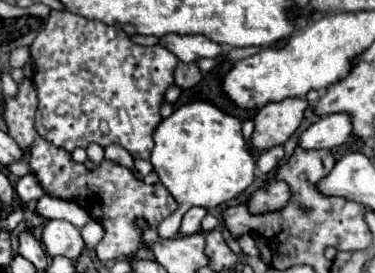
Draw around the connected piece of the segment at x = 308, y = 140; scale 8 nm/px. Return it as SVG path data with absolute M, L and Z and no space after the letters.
M338 112L320 118L306 132L300 134L300 146L304 150L320 150L320 148L336 148L346 144L352 138L352 116Z

